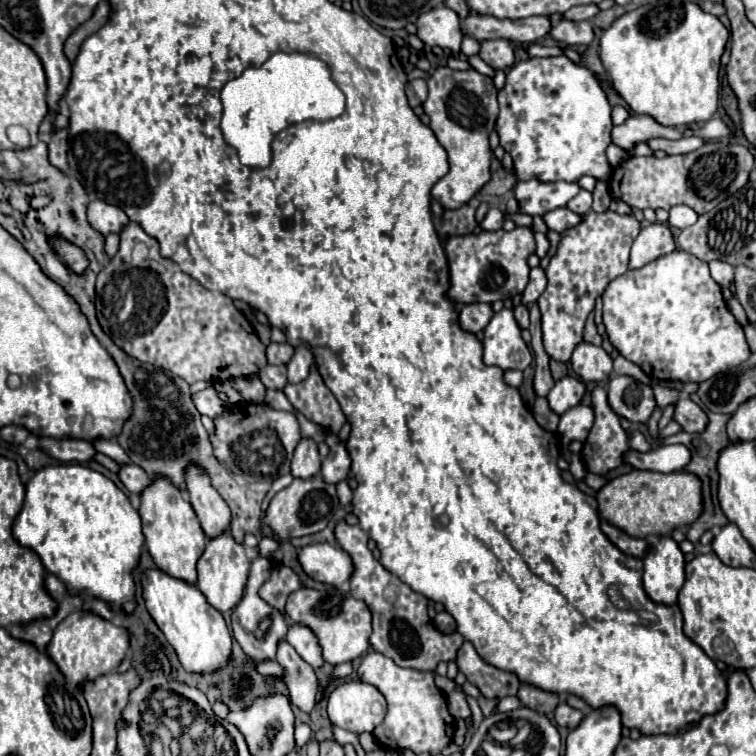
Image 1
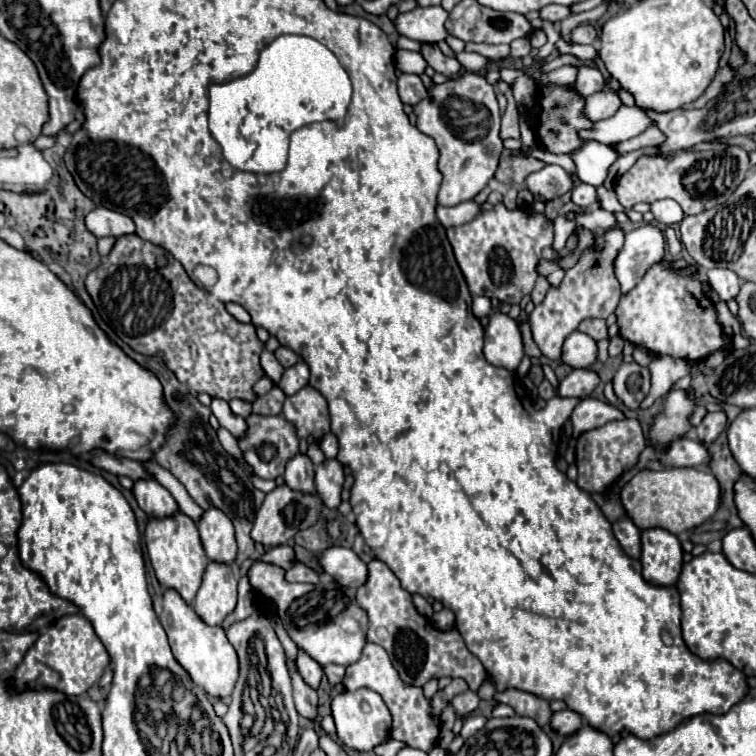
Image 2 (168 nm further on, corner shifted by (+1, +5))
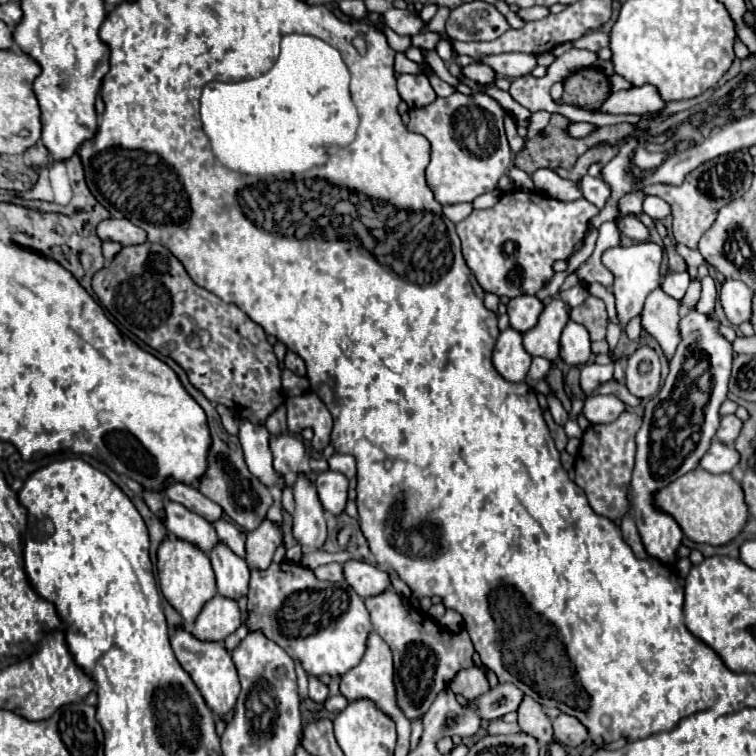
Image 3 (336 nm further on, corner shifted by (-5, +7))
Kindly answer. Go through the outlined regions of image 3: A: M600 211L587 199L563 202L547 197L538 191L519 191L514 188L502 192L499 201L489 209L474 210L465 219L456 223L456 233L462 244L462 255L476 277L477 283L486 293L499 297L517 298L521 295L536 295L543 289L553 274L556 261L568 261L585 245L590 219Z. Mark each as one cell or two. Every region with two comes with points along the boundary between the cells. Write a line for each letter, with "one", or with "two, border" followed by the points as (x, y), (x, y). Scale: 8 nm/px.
A: one

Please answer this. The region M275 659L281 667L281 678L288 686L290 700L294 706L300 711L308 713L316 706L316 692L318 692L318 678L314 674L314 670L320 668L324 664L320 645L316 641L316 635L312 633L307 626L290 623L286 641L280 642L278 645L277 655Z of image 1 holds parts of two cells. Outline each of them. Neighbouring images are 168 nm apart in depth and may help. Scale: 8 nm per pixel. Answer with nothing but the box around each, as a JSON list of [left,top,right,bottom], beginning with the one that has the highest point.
[[286,623,324,670],[275,641,318,713]]

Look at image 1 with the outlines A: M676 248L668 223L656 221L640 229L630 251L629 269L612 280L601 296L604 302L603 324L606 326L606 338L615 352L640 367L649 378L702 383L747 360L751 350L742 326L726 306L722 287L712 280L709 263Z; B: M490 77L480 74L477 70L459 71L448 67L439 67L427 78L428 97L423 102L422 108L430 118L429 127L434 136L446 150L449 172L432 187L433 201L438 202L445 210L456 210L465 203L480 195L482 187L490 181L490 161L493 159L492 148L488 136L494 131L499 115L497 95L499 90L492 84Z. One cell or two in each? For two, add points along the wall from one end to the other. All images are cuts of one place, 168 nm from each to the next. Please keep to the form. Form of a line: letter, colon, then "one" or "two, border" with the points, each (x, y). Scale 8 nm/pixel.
A: two, border (675, 249), (660, 255), (636, 269), (628, 269)
B: one

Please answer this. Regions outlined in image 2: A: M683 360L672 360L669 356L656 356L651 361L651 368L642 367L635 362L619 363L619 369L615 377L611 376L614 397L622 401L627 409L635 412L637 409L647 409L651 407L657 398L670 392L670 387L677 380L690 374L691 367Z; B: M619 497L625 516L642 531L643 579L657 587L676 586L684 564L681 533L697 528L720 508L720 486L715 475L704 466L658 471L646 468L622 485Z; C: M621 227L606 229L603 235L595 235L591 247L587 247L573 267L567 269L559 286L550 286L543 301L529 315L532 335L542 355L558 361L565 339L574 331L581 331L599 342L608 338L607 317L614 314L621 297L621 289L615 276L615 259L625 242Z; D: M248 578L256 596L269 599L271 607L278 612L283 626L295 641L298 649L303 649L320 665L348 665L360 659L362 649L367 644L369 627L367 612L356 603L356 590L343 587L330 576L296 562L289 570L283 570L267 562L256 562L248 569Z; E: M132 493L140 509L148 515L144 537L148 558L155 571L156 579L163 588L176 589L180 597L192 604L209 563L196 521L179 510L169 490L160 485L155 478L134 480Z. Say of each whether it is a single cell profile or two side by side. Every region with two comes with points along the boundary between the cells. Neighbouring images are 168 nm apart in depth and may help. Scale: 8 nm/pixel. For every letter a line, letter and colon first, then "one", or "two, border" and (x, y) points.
A: two, border (651, 368), (649, 390), (640, 403), (640, 407)
B: two, border (642, 532), (646, 528), (657, 527), (664, 528), (680, 537)
C: two, border (605, 320), (597, 317), (585, 318), (578, 325), (578, 329)
D: two, border (285, 570), (284, 577), (290, 581), (315, 583), (321, 576)
E: two, border (178, 508), (167, 516), (148, 516)

